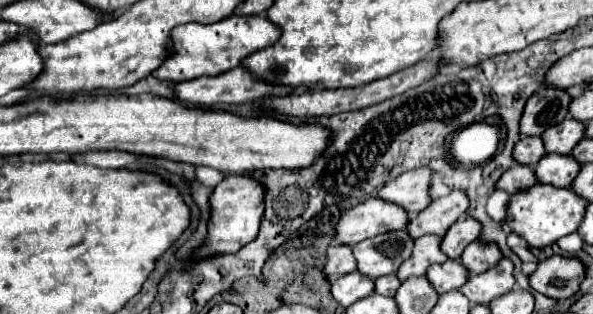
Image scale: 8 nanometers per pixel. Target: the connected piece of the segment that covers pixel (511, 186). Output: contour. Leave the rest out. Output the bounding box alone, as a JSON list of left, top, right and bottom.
[496,163,538,193]

